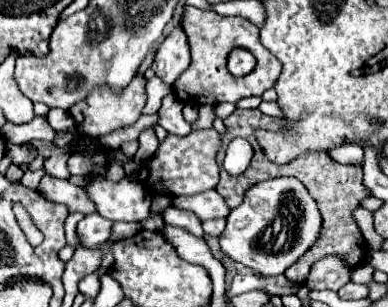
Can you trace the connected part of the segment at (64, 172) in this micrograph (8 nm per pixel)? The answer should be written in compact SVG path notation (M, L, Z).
M55 147L53 153L45 159L45 171L59 177L59 179L69 179L69 169L67 169L67 159L71 155L71 149L67 147Z

